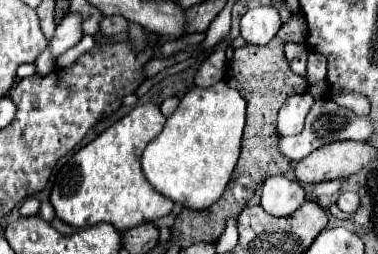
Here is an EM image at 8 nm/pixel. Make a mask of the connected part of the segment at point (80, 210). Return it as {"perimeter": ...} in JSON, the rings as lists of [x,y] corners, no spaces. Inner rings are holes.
{"perimeter":[[[144,103],[74,153],[54,179],[50,203],[56,209],[56,217],[72,227],[90,227],[108,221],[116,229],[130,229],[166,217],[172,211],[174,201],[154,191],[140,167],[140,153],[160,135],[164,123],[166,117],[160,113],[160,107]]]}

